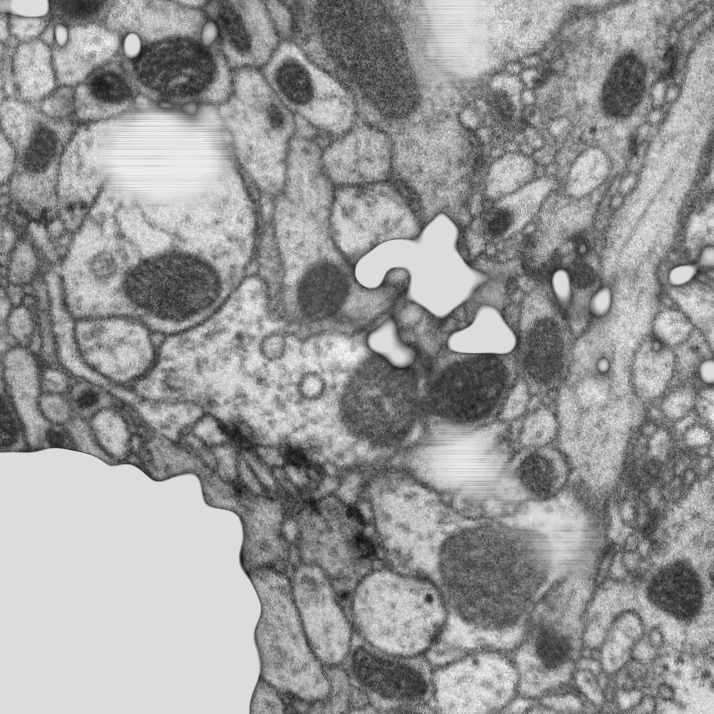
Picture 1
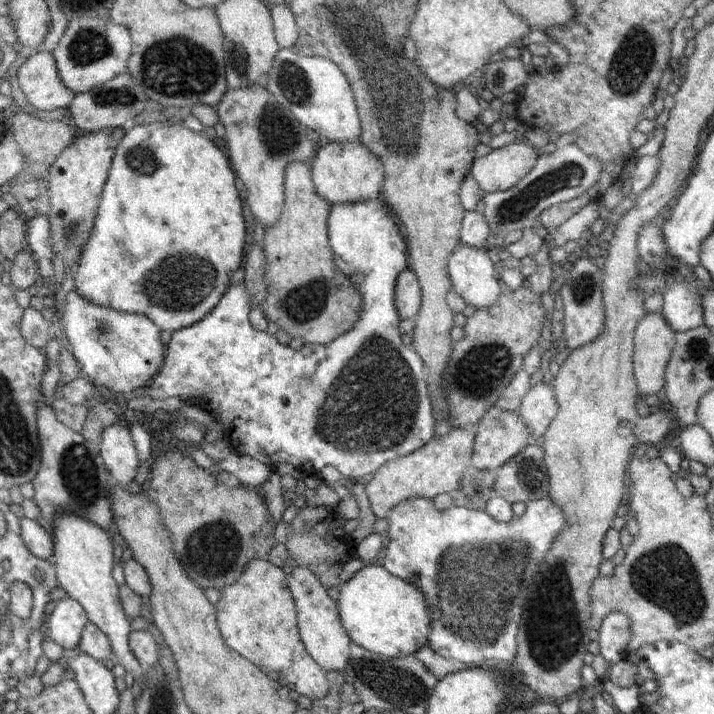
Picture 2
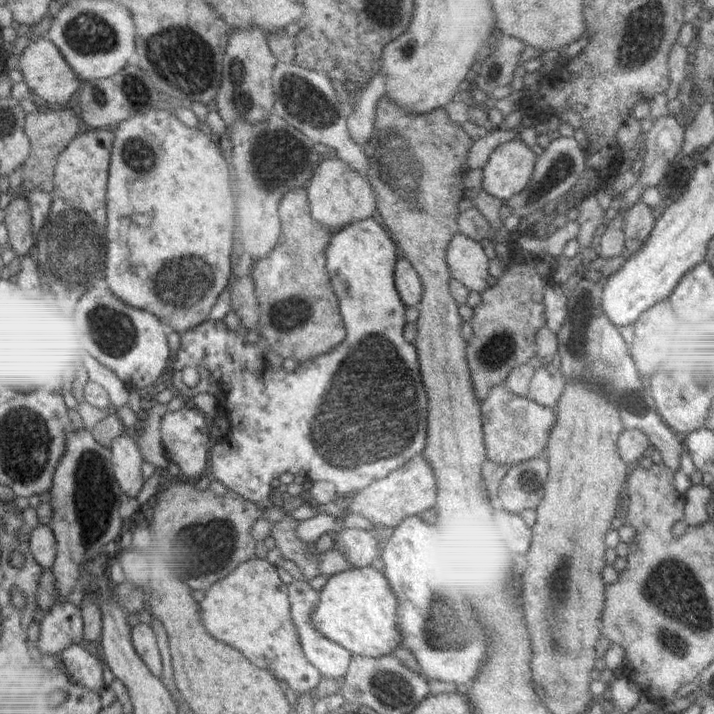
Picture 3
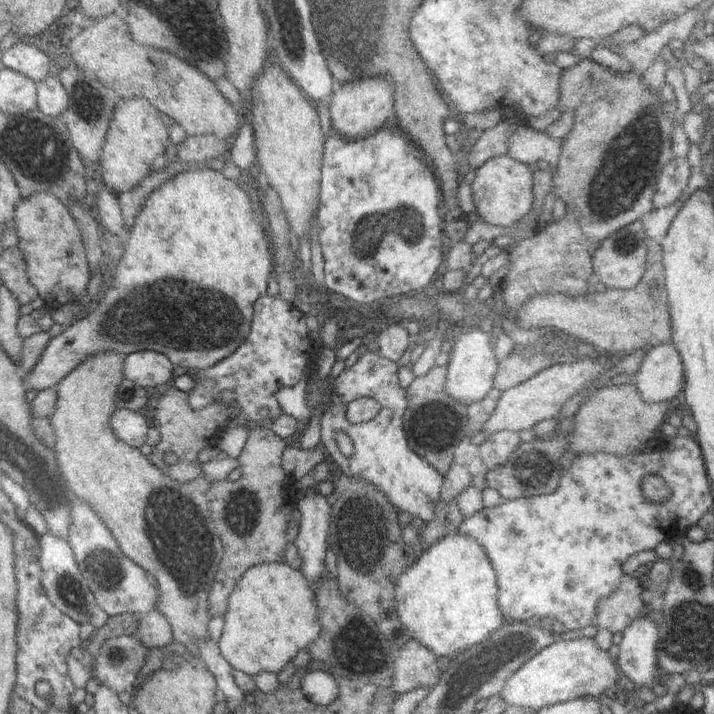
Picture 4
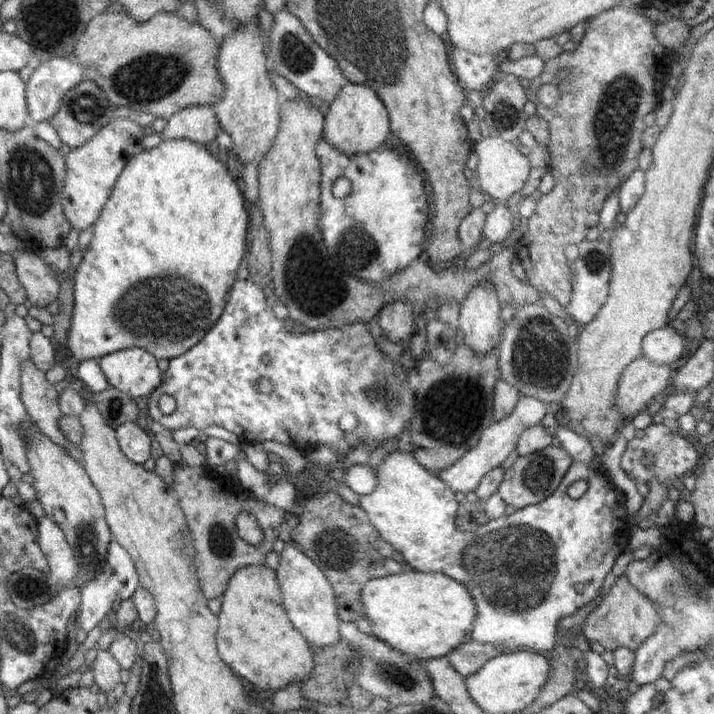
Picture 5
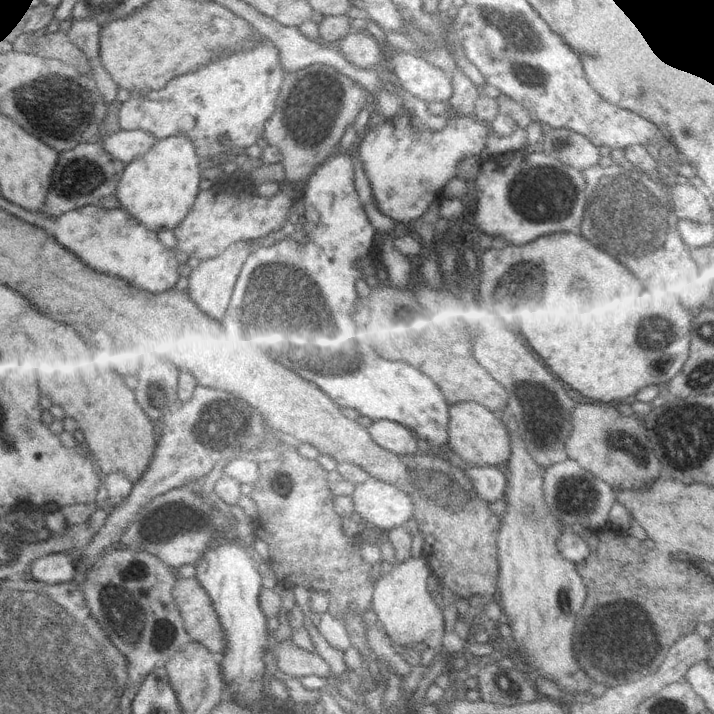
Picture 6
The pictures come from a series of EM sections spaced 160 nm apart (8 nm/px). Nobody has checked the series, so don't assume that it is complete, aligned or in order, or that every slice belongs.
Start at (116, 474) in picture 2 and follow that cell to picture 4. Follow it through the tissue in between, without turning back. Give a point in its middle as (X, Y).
(130, 428)

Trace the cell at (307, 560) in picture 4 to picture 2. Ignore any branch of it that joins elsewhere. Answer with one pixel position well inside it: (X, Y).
(321, 630)

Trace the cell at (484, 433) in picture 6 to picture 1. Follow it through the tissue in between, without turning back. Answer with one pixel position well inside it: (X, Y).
(363, 158)

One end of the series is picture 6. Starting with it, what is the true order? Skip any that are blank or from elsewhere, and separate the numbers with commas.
6, 3, 2, 1, 5, 4

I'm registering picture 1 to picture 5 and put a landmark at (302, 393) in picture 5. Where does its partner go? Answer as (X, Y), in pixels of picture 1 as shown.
(311, 387)

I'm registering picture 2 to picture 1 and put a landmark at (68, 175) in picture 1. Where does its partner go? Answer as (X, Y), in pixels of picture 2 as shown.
(70, 182)

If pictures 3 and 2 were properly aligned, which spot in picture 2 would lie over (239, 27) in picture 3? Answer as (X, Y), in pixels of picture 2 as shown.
(243, 22)

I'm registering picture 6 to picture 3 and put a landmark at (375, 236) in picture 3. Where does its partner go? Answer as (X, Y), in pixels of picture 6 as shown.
(440, 440)

